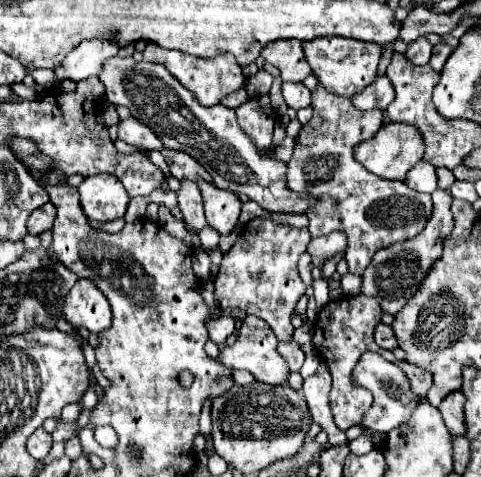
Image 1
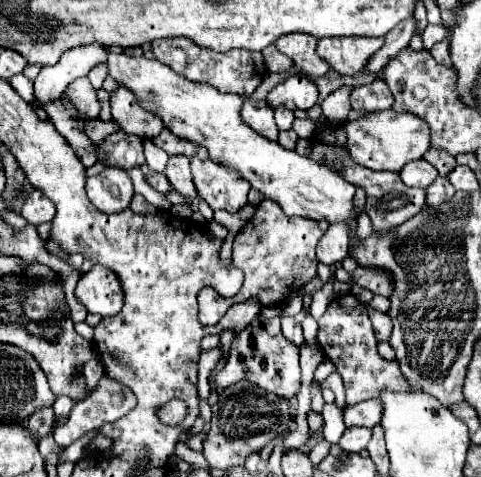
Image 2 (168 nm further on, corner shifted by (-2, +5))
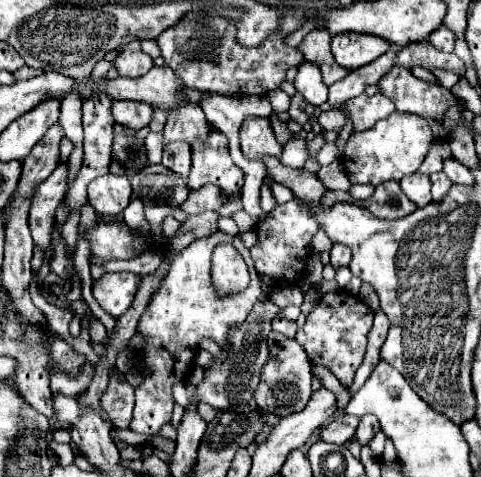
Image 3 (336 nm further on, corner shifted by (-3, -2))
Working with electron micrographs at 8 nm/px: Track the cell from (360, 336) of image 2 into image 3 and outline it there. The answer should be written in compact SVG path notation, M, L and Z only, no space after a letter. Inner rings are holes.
M343 290L325 294L319 304L309 312L307 322L297 330L295 340L307 350L313 366L329 368L343 386L353 384L355 370L361 366L365 348L367 348L367 334L373 324L373 310L363 304L357 296L347 294Z

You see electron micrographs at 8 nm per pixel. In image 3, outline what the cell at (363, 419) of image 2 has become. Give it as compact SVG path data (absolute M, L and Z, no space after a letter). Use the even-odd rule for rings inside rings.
M341 414L333 422L325 424L323 428L319 428L317 430L317 438L323 440L323 442L329 442L329 444L345 444L355 434L357 424L359 424L359 418L357 416Z

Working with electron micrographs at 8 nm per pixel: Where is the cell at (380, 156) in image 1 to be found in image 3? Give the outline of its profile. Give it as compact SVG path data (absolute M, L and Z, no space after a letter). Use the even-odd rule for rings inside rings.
M393 112L389 118L379 120L373 128L363 132L353 132L341 154L341 166L351 180L351 184L373 184L379 186L387 180L401 180L407 174L417 172L427 156L433 142L433 132L423 116L407 116Z

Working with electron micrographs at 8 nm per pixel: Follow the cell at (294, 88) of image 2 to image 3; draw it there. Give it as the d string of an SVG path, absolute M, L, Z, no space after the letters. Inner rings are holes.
M299 64L299 72L295 78L295 88L299 94L303 94L303 98L313 104L319 106L323 102L327 102L327 86L323 84L321 72L317 64Z

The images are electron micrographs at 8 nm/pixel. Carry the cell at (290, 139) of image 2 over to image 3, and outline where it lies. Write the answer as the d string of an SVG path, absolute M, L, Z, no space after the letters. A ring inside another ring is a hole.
M275 112L269 116L269 120L271 120L271 128L273 128L273 134L275 134L277 142L279 142L279 144L287 144L287 142L291 140L291 130L289 130L289 126L287 126L285 122L281 122Z

